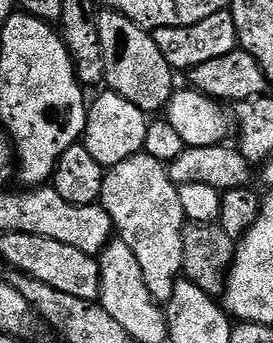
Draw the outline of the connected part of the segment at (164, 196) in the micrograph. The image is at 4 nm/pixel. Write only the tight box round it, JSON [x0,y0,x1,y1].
[101,154,185,302]

